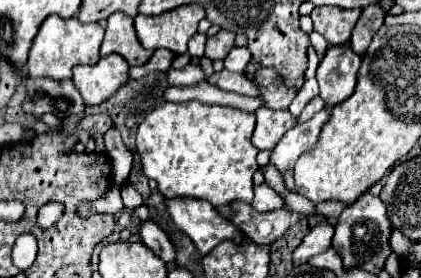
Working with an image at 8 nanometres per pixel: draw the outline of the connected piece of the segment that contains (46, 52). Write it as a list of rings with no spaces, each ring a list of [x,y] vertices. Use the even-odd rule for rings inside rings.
[[[48,17],[30,49],[28,57],[28,73],[30,77],[50,77],[56,81],[72,77],[72,67],[76,65],[94,65],[100,59],[100,45],[104,37],[104,27],[100,23],[80,23],[76,17],[62,19],[62,17]]]

